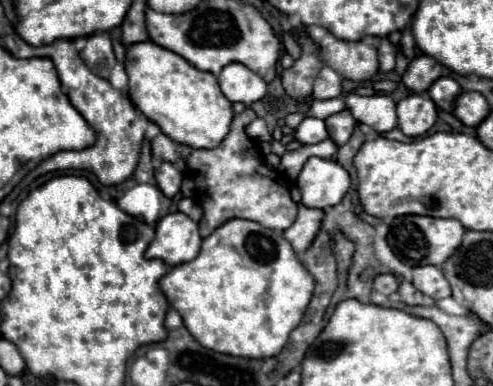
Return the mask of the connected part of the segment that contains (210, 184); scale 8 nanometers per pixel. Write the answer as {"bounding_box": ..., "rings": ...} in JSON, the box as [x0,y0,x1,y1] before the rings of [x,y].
{"bounding_box":[182,108,298,238],"rings":[[[246,108],[232,120],[230,134],[222,140],[220,146],[212,150],[194,150],[184,146],[182,150],[182,158],[194,174],[196,190],[200,194],[198,202],[204,210],[204,216],[200,220],[202,238],[210,236],[210,232],[214,232],[218,226],[232,218],[254,220],[270,230],[286,230],[298,214],[298,206],[290,198],[288,176],[284,178],[280,172],[264,166],[266,162],[262,158],[258,142],[250,140],[244,132],[244,126],[250,124],[254,118],[254,110]]]}

